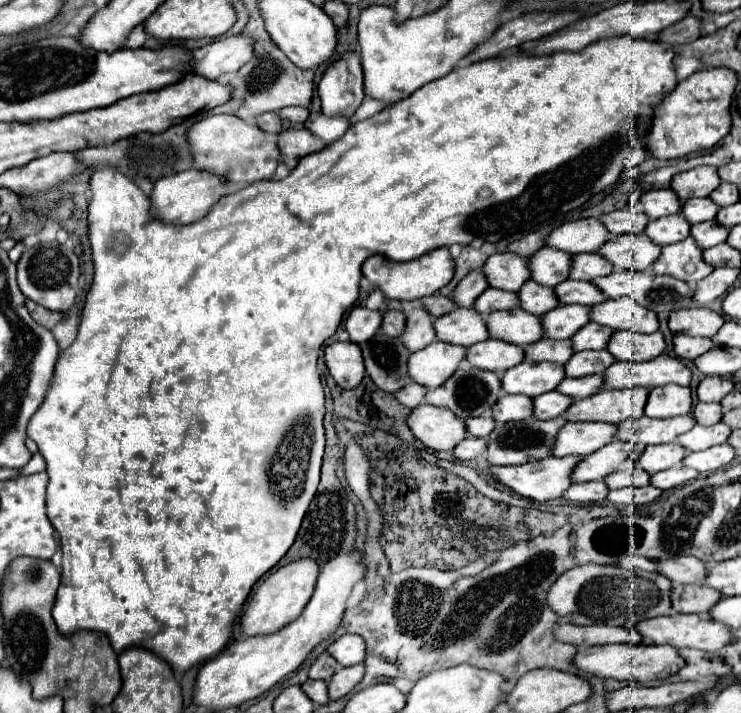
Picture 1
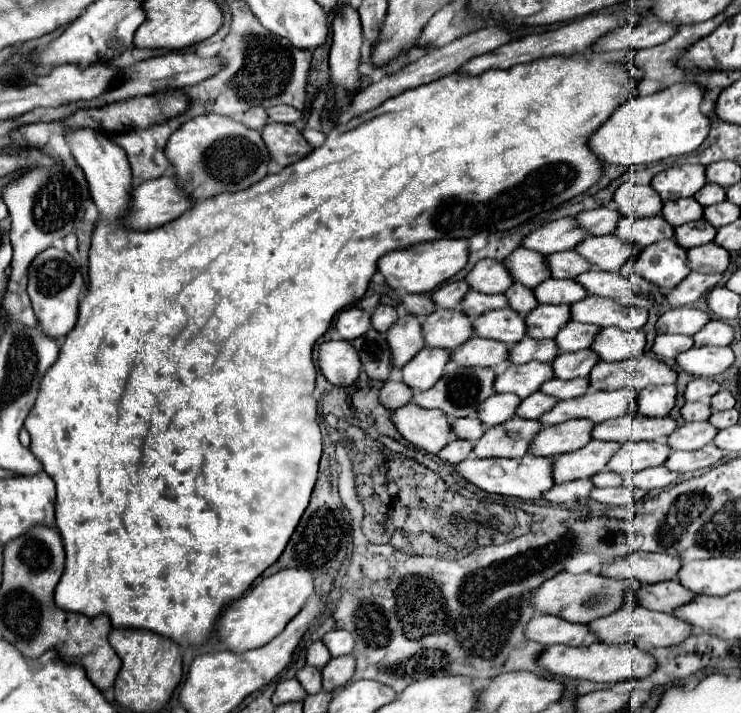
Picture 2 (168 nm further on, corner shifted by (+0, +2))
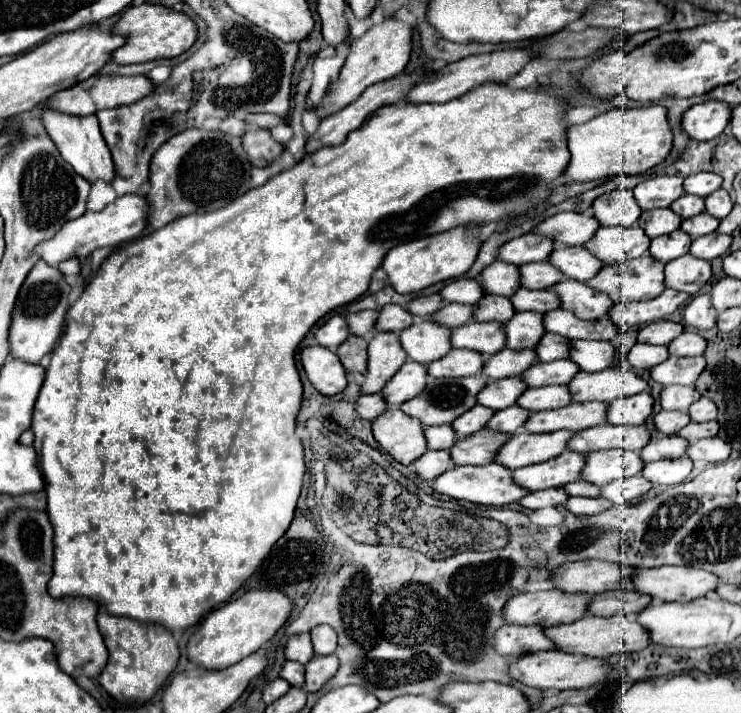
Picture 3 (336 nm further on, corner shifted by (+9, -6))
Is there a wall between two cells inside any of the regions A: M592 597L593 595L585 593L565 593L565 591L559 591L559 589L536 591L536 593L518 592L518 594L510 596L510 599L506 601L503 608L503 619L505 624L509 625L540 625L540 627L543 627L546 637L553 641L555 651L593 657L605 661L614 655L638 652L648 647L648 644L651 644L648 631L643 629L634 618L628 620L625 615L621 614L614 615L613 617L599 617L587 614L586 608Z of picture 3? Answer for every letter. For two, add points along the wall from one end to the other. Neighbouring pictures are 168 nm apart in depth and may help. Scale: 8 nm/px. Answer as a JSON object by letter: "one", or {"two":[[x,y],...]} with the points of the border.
{"A":{"two":[[586,614],[584,613],[572,622],[543,628]]}}

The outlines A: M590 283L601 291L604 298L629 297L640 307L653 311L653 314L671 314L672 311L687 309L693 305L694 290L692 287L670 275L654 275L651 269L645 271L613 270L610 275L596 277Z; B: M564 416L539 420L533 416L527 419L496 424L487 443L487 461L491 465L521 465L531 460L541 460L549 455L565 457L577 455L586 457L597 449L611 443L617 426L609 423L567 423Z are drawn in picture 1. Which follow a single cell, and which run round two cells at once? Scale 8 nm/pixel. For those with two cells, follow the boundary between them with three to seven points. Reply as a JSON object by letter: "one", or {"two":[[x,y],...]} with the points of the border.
{"A":"one","B":{"two":[[566,422],[555,435],[550,451],[551,454]]}}

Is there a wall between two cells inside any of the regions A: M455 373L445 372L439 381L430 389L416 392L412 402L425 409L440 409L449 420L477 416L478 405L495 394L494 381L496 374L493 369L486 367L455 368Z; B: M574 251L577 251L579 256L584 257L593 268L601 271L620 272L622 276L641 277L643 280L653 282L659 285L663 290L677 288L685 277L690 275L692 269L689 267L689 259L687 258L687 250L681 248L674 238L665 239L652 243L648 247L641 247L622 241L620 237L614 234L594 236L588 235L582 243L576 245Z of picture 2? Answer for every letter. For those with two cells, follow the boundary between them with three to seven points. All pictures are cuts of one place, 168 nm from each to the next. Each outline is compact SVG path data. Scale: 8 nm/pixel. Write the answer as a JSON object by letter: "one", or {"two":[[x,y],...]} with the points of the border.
{"A":"one","B":{"two":[[642,248],[636,257],[627,260],[620,267],[620,271]]}}

